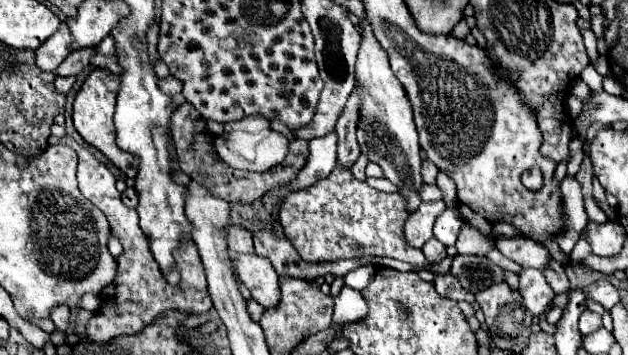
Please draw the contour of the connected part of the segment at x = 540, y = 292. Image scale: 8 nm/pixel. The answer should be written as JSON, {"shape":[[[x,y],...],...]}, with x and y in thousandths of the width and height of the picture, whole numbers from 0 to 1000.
{"shape":[[[833,758],[826,769],[826,786],[830,786],[826,825],[833,837],[839,876],[846,876],[852,893],[868,882],[868,870],[874,865],[874,854],[884,831],[881,831],[874,797],[868,792],[865,769],[855,758]]]}

